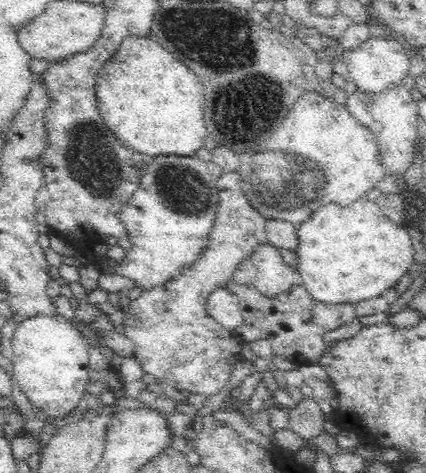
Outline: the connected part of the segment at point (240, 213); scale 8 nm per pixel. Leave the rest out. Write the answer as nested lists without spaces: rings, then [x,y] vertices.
[[[243,170],[223,173],[218,179],[218,207],[209,244],[193,270],[142,292],[124,313],[125,335],[134,346],[135,360],[146,379],[162,380],[175,390],[217,396],[229,384],[234,365],[240,360],[241,337],[227,331],[206,315],[204,302],[211,291],[228,287],[238,262],[249,258],[259,246],[269,244],[264,216],[248,198]]]

